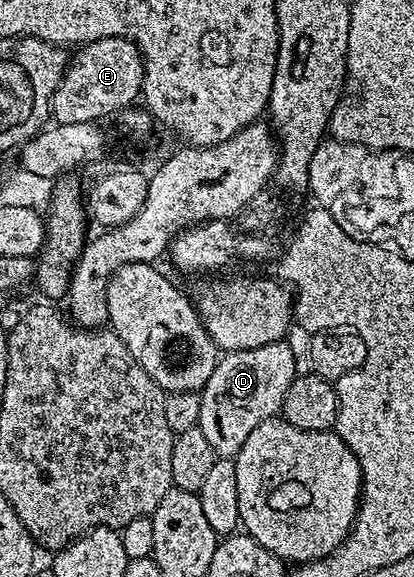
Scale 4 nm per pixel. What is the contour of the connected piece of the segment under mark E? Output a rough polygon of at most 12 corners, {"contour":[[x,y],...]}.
{"contour":[[112,36],[72,53],[49,103],[96,124],[141,96],[145,61]]}

